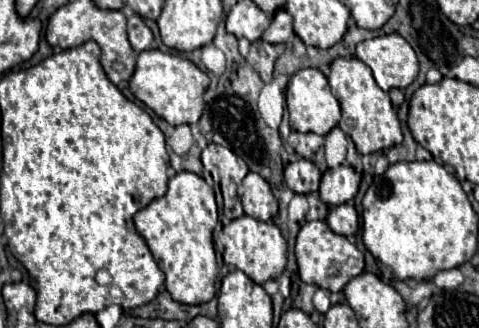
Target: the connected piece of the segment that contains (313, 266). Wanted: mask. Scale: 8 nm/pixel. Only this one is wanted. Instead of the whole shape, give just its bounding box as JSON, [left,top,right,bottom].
[295,222,363,292]

